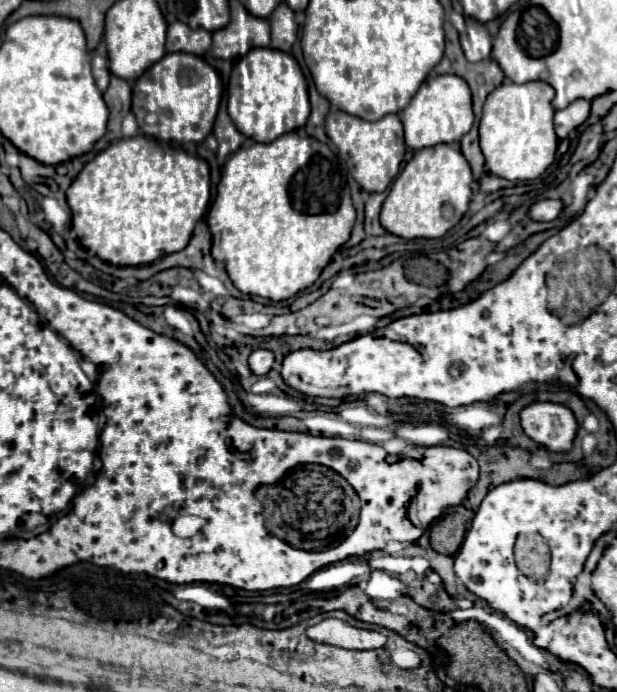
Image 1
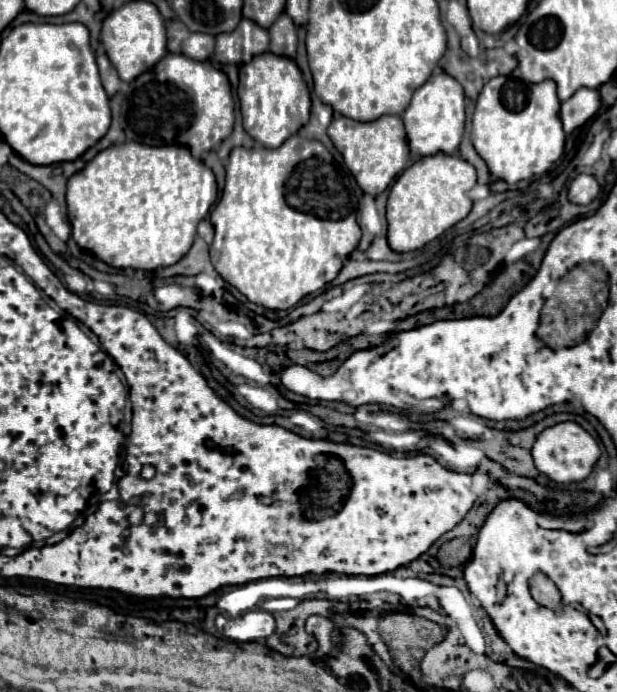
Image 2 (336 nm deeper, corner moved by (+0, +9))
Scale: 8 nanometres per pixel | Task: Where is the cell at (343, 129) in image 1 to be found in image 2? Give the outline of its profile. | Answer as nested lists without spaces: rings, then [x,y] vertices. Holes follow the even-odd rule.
[[[335,115],[327,135],[331,137],[335,149],[343,155],[347,169],[359,181],[359,187],[369,195],[383,193],[391,181],[405,169],[409,159],[409,145],[401,117],[397,115],[383,115],[375,121],[355,121],[345,115]]]

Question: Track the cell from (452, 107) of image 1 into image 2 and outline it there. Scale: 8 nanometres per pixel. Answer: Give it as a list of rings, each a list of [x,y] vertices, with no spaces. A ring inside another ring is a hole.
[[[447,73],[431,75],[419,89],[415,89],[411,105],[405,109],[401,119],[405,123],[407,141],[413,153],[435,155],[439,151],[457,151],[465,125],[465,95],[461,83]]]

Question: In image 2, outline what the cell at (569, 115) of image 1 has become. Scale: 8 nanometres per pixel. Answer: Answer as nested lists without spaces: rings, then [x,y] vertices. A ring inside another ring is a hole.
[[[579,89],[571,99],[561,103],[561,121],[565,133],[569,135],[573,129],[587,123],[599,109],[599,91],[597,89]]]

